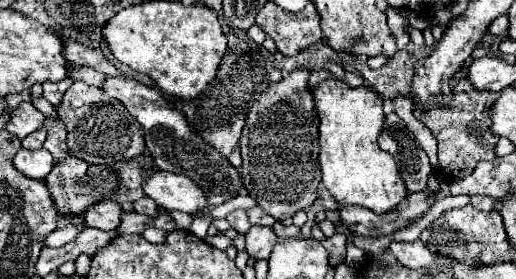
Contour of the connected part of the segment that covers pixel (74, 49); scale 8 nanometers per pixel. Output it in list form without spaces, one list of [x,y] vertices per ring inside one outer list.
[[[62,38],[64,42],[64,57],[69,62],[92,67],[92,69],[100,71],[102,75],[112,75],[112,77],[114,75],[122,75],[114,65],[110,65],[110,61],[102,55],[102,51],[94,51],[94,49],[88,49],[88,47],[76,43],[76,41]]]

